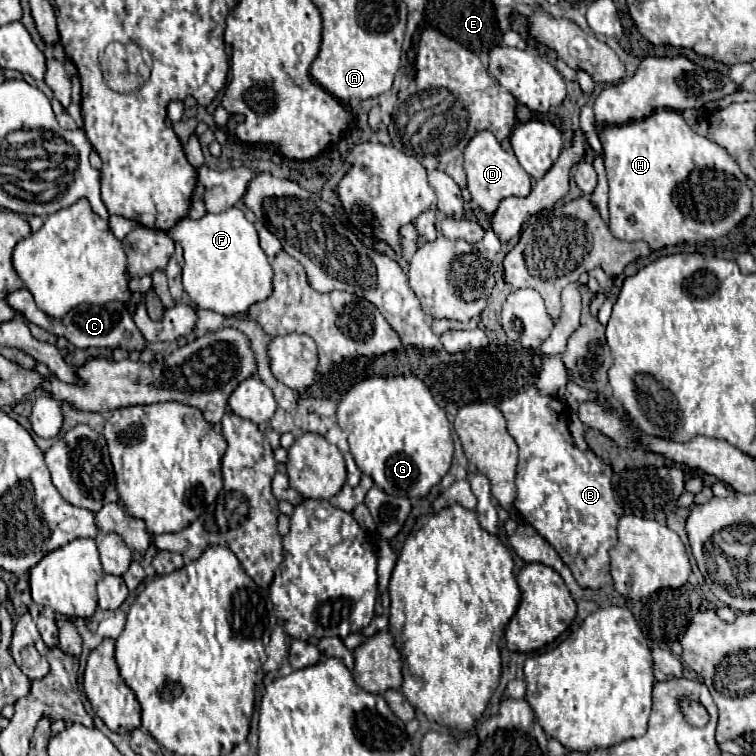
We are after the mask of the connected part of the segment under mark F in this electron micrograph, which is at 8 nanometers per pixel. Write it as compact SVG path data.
M230 207L218 215L206 213L202 219L190 219L184 217L174 229L168 231L168 235L178 241L184 249L184 271L182 281L188 297L200 307L200 309L212 309L226 317L248 311L254 303L264 301L272 291L272 267L258 243L258 231L254 223L250 223L244 213L238 207Z

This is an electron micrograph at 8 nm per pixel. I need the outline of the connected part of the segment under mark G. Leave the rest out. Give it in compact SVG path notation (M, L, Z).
M416 375L406 377L370 377L358 381L338 405L338 425L348 433L350 453L362 473L370 475L374 483L386 493L398 497L426 497L428 491L448 473L454 453L454 439L446 413L434 401L430 389Z

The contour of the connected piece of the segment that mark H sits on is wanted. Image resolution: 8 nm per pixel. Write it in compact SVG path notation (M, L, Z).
M658 109L656 113L652 113L650 117L642 119L642 121L630 121L624 125L612 125L612 127L604 127L600 131L600 141L604 147L604 167L606 167L606 175L608 175L608 185L610 185L610 231L622 239L622 241L646 241L650 245L652 251L668 247L668 245L678 245L678 243L686 243L686 241L694 241L694 243L702 243L702 241L710 241L710 239L720 239L724 235L728 235L750 211L752 211L752 191L748 187L748 177L740 171L738 163L728 155L728 151L720 145L716 145L714 141L698 135L692 127L688 127L688 123L682 119L682 113L678 111L670 111L670 109Z

